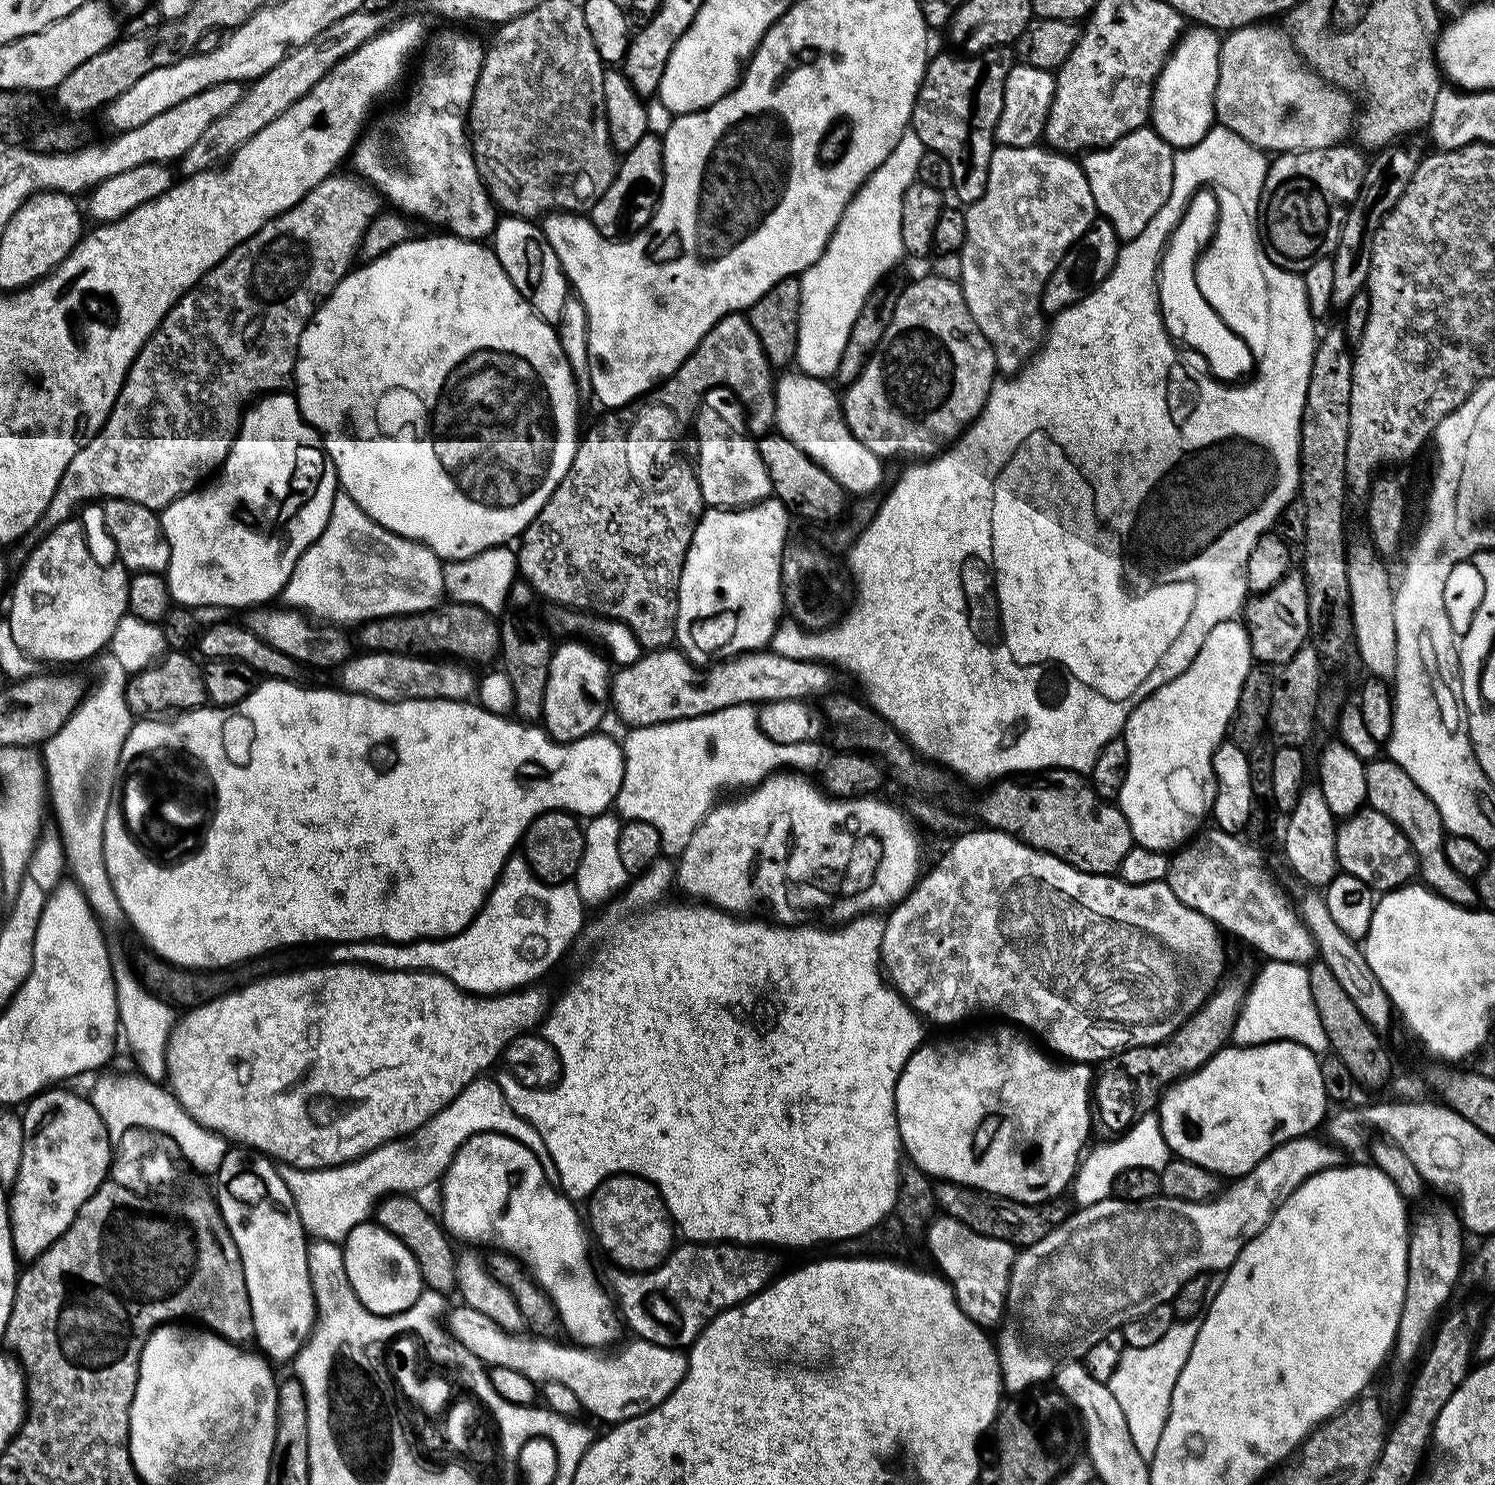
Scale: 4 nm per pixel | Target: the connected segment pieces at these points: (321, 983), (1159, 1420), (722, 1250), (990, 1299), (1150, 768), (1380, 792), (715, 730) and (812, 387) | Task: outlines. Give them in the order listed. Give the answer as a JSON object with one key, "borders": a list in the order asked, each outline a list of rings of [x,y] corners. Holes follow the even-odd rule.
{"borders":[[[[359,962],[353,964],[328,964],[325,968],[304,968],[301,972],[288,972],[285,976],[268,976],[265,980],[256,980],[253,984],[229,990],[217,1000],[205,1000],[189,1007],[181,1019],[175,1021],[167,1038],[166,1080],[176,1101],[195,1118],[203,1128],[218,1132],[225,1140],[236,1146],[251,1148],[263,1152],[276,1162],[306,1162],[302,1160],[332,1160],[328,1162],[351,1162],[361,1156],[367,1156],[384,1144],[399,1141],[417,1128],[424,1127],[436,1112],[446,1107],[463,1089],[477,1079],[492,1063],[499,1061],[504,1054],[504,1047],[515,1036],[523,1036],[541,1027],[548,1014],[550,996],[540,986],[525,986],[519,990],[502,992],[494,996],[477,996],[465,992],[445,976],[437,972],[393,972],[381,970],[375,966],[365,966]],[[314,1052],[314,1072],[330,1072],[330,1084],[344,1084],[332,1092],[300,1092],[288,1082],[282,1082],[282,1076],[298,1076],[298,1062],[308,1058],[304,1054]]],[[[1196,1318],[1184,1320],[1181,1324],[1180,1321],[1174,1322],[1170,1330],[1166,1330],[1166,1334],[1151,1346],[1125,1347],[1114,1374],[1108,1379],[1108,1389],[1114,1394],[1118,1406],[1122,1406],[1126,1426],[1130,1426],[1130,1438],[1134,1438],[1138,1454],[1142,1454],[1146,1461],[1150,1462],[1154,1458],[1154,1450],[1158,1450],[1158,1438],[1162,1438],[1162,1430],[1166,1426],[1178,1374],[1182,1374],[1182,1366],[1186,1366],[1186,1358],[1190,1358],[1190,1350],[1194,1350],[1194,1338],[1199,1329],[1200,1320]]],[[[684,1242],[673,1247],[667,1260],[651,1272],[620,1274],[616,1280],[616,1292],[620,1295],[618,1312],[633,1328],[635,1335],[646,1342],[666,1348],[687,1349],[700,1336],[701,1330],[719,1312],[737,1308],[750,1297],[758,1295],[772,1283],[777,1275],[776,1260],[760,1246],[745,1246],[735,1242]]],[[[943,1214],[937,1215],[929,1223],[926,1242],[927,1240],[928,1248],[932,1251],[937,1266],[941,1268],[939,1271],[943,1279],[951,1284],[956,1294],[956,1305],[981,1328],[995,1329],[1004,1318],[1010,1274],[1018,1250],[1012,1243],[1002,1242],[998,1238],[986,1238],[970,1230],[970,1226]]],[[[1236,618],[1223,620],[1206,634],[1194,662],[1129,714],[1122,733],[1128,747],[1128,769],[1118,807],[1139,847],[1163,854],[1167,848],[1179,849],[1201,827],[1204,816],[1206,820],[1216,799],[1212,755],[1225,739],[1242,682],[1253,667],[1247,627]]],[[[1387,758],[1372,761],[1369,759],[1366,764],[1366,794],[1367,807],[1386,814],[1386,818],[1390,818],[1410,842],[1412,852],[1416,856],[1419,879],[1437,896],[1446,898],[1451,904],[1476,908],[1478,897],[1475,883],[1469,877],[1458,874],[1458,870],[1450,866],[1444,854],[1446,829],[1434,802],[1415,785],[1403,766]]],[[[751,704],[730,706],[714,714],[665,724],[651,724],[645,728],[629,727],[627,731],[628,733],[622,736],[622,786],[616,795],[614,808],[625,821],[641,820],[654,826],[654,830],[658,830],[660,835],[660,851],[668,858],[678,858],[686,850],[694,830],[703,822],[704,815],[712,811],[718,800],[716,795],[723,788],[743,789],[745,786],[755,786],[765,776],[787,768],[808,774],[811,773],[811,768],[812,771],[819,769],[822,763],[819,743],[779,744],[766,738],[766,734],[760,729],[757,709]]],[[[799,370],[784,375],[788,374],[781,380],[779,377],[774,384],[774,421],[780,435],[790,438],[798,450],[818,462],[818,466],[822,466],[830,478],[844,487],[845,493],[870,495],[884,480],[881,457],[873,449],[862,446],[858,438],[854,438],[844,420],[841,401],[832,393],[833,385],[827,379],[806,376]]]]}

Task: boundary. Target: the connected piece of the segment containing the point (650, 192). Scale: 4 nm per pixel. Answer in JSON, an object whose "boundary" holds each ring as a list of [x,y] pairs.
{"boundary":[[[649,134],[634,146],[634,150],[623,153],[616,177],[596,203],[591,205],[592,225],[607,240],[626,240],[641,232],[650,222],[652,213],[660,203],[660,191],[664,185],[664,146],[659,135]]]}

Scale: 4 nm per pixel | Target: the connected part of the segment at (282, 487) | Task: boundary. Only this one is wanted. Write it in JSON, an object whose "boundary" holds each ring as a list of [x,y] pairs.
{"boundary":[[[281,390],[257,399],[245,411],[236,441],[215,479],[179,496],[159,513],[160,531],[169,544],[167,595],[188,610],[248,610],[256,592],[283,593],[298,558],[322,534],[337,491],[336,467],[324,451],[319,432],[300,417],[295,395]]]}

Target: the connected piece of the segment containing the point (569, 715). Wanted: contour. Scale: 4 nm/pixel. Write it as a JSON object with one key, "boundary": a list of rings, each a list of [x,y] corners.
{"boundary":[[[568,638],[565,644],[557,643],[553,647],[550,674],[546,674],[542,727],[552,739],[561,742],[593,735],[599,729],[596,727],[599,726],[604,708],[606,712],[606,705],[610,700],[609,661],[591,643],[579,644],[576,640],[579,639]]]}

